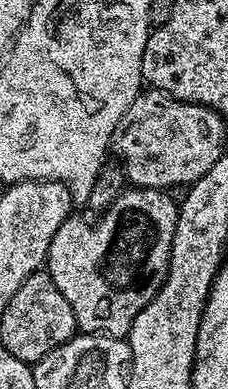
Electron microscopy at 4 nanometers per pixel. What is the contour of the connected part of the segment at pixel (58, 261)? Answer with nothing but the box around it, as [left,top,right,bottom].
[44,186,178,338]

